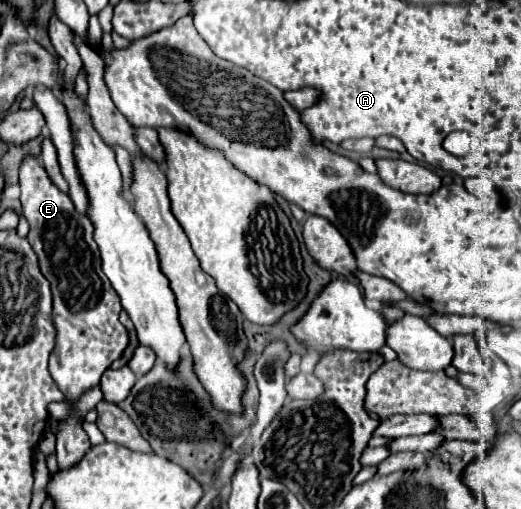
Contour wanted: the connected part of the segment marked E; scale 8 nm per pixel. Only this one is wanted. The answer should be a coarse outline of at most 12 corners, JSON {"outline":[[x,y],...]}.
{"outline":[[20,165],[52,289],[50,375],[74,405],[128,347],[92,221]]}

